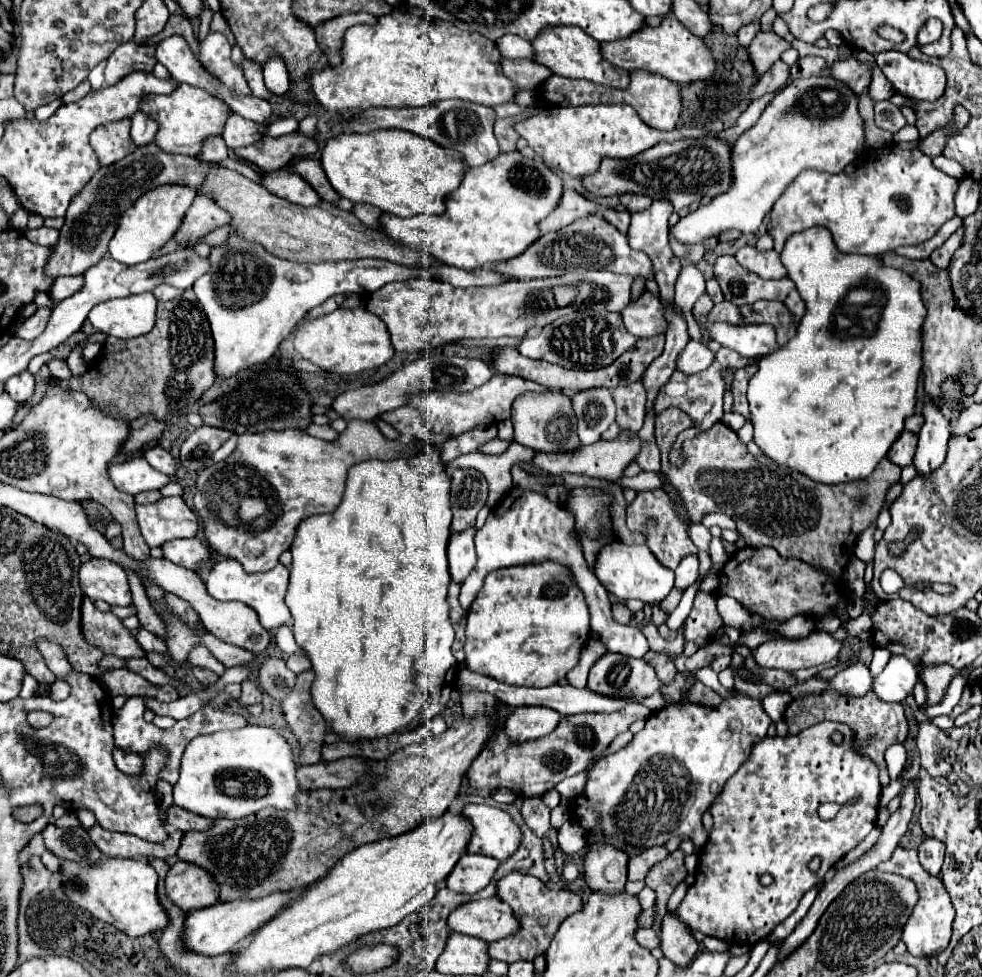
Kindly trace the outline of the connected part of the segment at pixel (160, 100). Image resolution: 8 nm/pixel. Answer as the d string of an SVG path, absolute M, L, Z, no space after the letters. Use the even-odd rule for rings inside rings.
M179 85L171 95L149 95L141 101L141 109L159 123L155 143L167 153L181 153L181 155L199 155L203 141L207 137L223 133L229 115L229 107L223 101L191 85Z

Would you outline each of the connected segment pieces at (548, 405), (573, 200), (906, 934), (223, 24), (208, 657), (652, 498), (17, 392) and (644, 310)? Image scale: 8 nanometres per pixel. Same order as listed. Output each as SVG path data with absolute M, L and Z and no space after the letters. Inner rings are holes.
M547 391L547 393L523 393L511 411L515 435L513 441L525 445L537 453L567 453L577 451L581 441L577 437L577 419L573 417L571 399L565 391Z
M565 189L561 203L557 205L557 209L539 225L541 233L551 233L551 231L559 231L571 223L575 223L575 219L587 217L587 215L597 215L599 213L599 205L583 195L579 195L575 189Z
M897 847L895 853L891 855L891 859L883 861L877 869L887 871L887 873L897 873L901 877L911 879L917 885L919 903L917 903L913 915L909 917L909 921L907 921L907 925L903 929L903 941L907 943L909 953L915 955L915 957L931 957L935 953L941 953L951 941L951 923L953 923L953 917L955 917L955 909L951 905L951 899L949 899L941 879L929 875L921 867L921 863L917 859L917 851L903 849L903 847Z
M221 11L215 12L210 24L210 29L214 31L222 32L228 39L231 46L235 44L234 35L231 33L225 18Z
M199 645L199 647L193 647L193 651L191 651L191 655L189 655L189 659L187 659L187 663L191 665L191 667L207 667L207 669L211 669L211 671L215 671L219 677L223 675L223 663L219 663L213 655L211 655L211 651L207 651L203 645Z
M655 489L655 491L639 493L637 499L631 505L627 505L627 527L633 533L643 533L647 539L647 547L669 569L675 569L685 555L697 553L697 547L693 545L693 541L687 533L687 529L689 529L687 523L681 521L681 517L677 515L677 511L675 511L675 507L673 507L673 503L665 491ZM649 519L655 519L655 525L647 527L645 521L649 521Z
M23 371L23 373L7 379L7 383L5 383L7 393L17 403L25 403L33 395L33 387L35 387L35 379L33 379L33 375L29 371Z
M645 291L639 297L639 301L629 303L621 315L623 315L625 329L639 339L663 335L669 327L663 305L649 291Z

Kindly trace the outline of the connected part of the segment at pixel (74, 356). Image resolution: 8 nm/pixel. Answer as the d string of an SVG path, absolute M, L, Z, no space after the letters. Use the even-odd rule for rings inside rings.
M85 343L77 345L77 347L71 351L69 359L67 359L67 365L69 365L69 369L71 369L73 375L83 375L83 373L87 371L87 365L83 363L83 357L81 357L81 349L83 349L83 345L85 345Z

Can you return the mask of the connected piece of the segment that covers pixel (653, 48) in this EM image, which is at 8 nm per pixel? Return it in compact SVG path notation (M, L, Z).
M673 15L665 17L659 27L643 27L637 33L633 33L629 39L619 39L613 43L601 43L603 57L611 61L613 65L635 71L643 69L649 73L657 73L661 77L667 77L673 83L693 83L699 79L709 79L711 73L715 73L715 59L711 51L707 49L705 41L695 37L687 27L683 27Z

